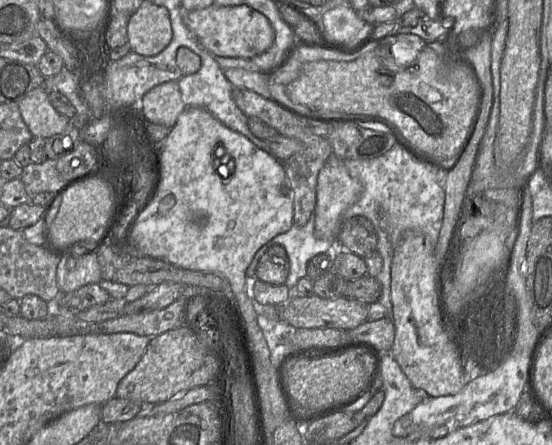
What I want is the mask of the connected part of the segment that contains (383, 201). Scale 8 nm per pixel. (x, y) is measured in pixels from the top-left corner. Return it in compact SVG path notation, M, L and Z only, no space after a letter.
M395 144L387 153L374 159L346 159L342 163L349 175L362 185L360 198L343 213L342 223L353 216L363 216L373 224L377 234L377 252L383 262L382 270L376 277L381 285L378 302L387 309L387 318L393 320L391 264L395 248L406 230L417 230L435 249L443 224L445 188L442 180L445 173L415 160L400 144Z

